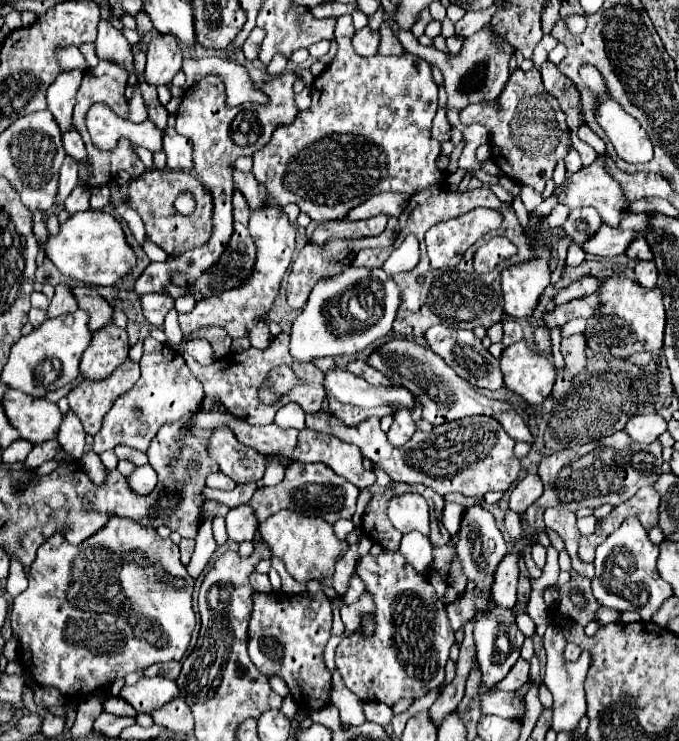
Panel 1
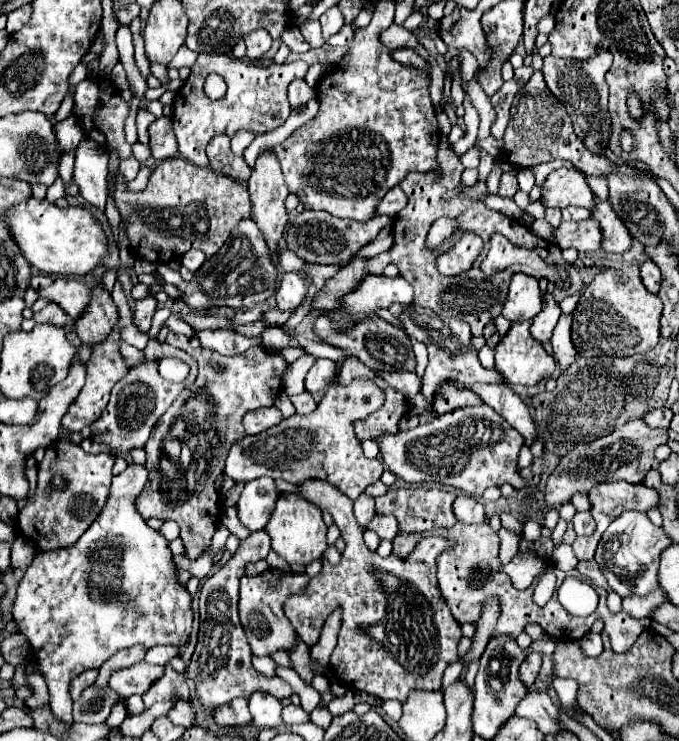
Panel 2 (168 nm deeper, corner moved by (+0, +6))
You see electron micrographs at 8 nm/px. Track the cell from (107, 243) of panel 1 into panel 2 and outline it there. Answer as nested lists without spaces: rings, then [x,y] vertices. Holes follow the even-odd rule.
[[[29,199],[9,211],[7,223],[11,223],[11,235],[19,243],[27,261],[47,275],[87,275],[109,255],[109,239],[101,223],[85,207],[59,209],[53,203]]]

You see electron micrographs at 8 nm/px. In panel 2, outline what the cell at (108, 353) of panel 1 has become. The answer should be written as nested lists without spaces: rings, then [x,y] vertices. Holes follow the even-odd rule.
[[[103,285],[93,289],[91,307],[83,313],[83,319],[75,321],[75,333],[83,345],[95,347],[97,343],[103,343],[107,335],[117,325],[117,307],[111,299],[111,295],[103,289]]]

